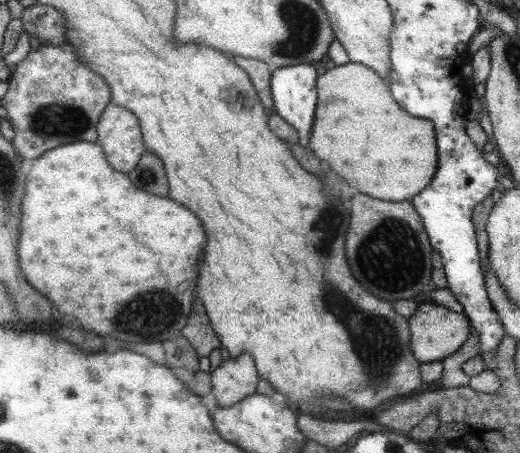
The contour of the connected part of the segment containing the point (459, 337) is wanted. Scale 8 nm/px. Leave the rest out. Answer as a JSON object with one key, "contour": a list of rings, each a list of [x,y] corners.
{"contour":[[[434,302],[418,306],[409,319],[412,325],[413,352],[416,354],[416,360],[421,363],[442,362],[448,356],[461,350],[472,334],[472,325],[464,312],[454,312]]]}

